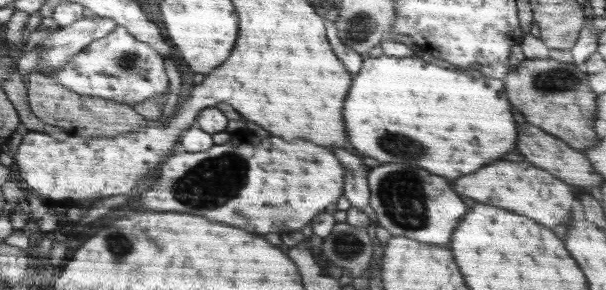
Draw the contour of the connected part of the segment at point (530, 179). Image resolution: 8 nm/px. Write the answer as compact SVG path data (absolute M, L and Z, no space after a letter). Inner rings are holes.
M500 161L498 165L486 165L482 173L472 173L470 177L462 177L458 181L452 181L454 189L462 193L464 197L470 197L474 201L496 205L502 209L510 209L518 215L526 215L548 229L554 229L556 225L566 225L572 219L572 201L574 193L570 184L561 178L554 177L549 170L538 169L530 163L512 163L512 161Z

